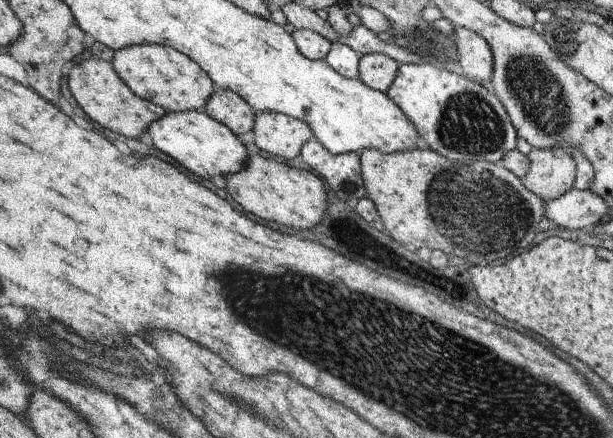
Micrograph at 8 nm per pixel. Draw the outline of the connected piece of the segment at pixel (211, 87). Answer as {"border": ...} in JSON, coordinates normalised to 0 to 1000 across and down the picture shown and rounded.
{"border":[[[264,100],[212,105],[189,114],[183,146],[202,189],[232,226],[258,237],[274,256],[331,251],[352,201],[344,174],[312,128]]]}

